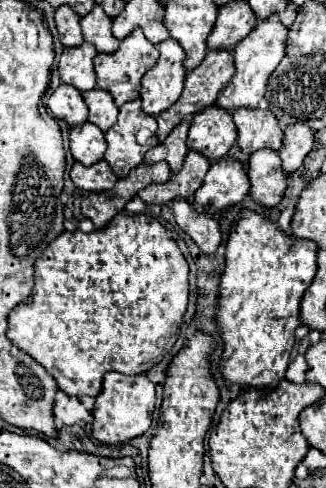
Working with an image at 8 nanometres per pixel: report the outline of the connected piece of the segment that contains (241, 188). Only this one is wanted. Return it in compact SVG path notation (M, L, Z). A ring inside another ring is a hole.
M222 157L210 163L202 187L194 193L194 207L198 211L218 213L240 203L250 191L250 179L238 159Z

